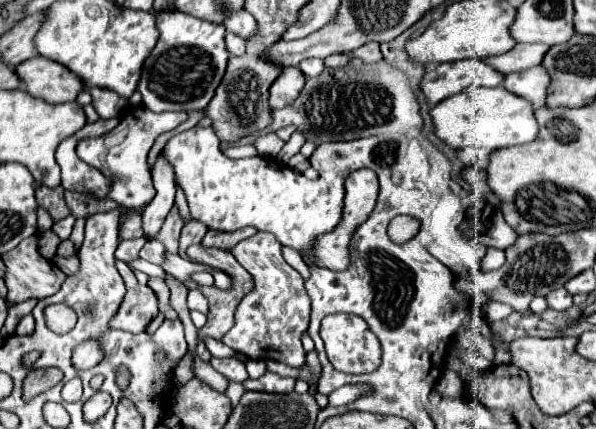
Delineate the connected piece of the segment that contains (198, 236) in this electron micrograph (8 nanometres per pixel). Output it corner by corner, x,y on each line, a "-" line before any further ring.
196,220
184,222
182,234
180,234
180,256
182,256
184,260
190,260
190,258
186,256
186,248
188,248
190,244
198,244
198,242
204,238
206,232
208,232
208,228
202,226
202,224
196,222

